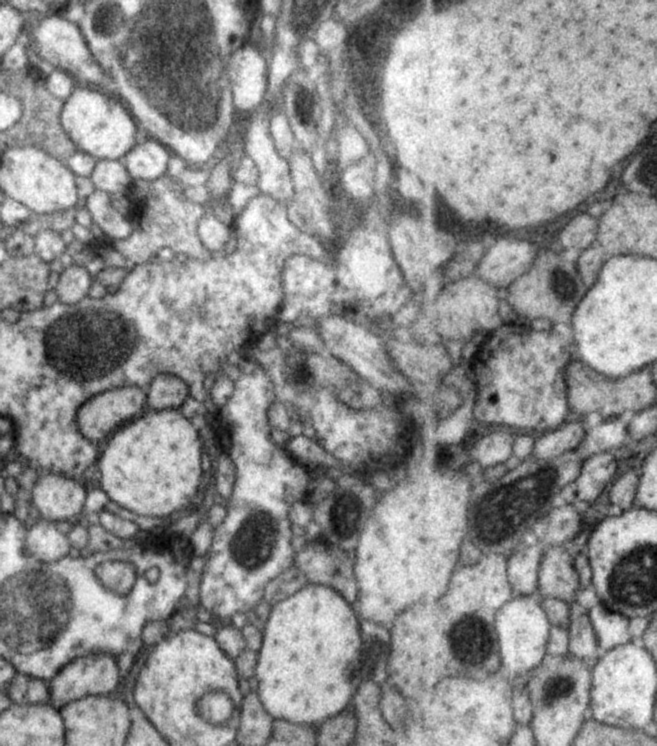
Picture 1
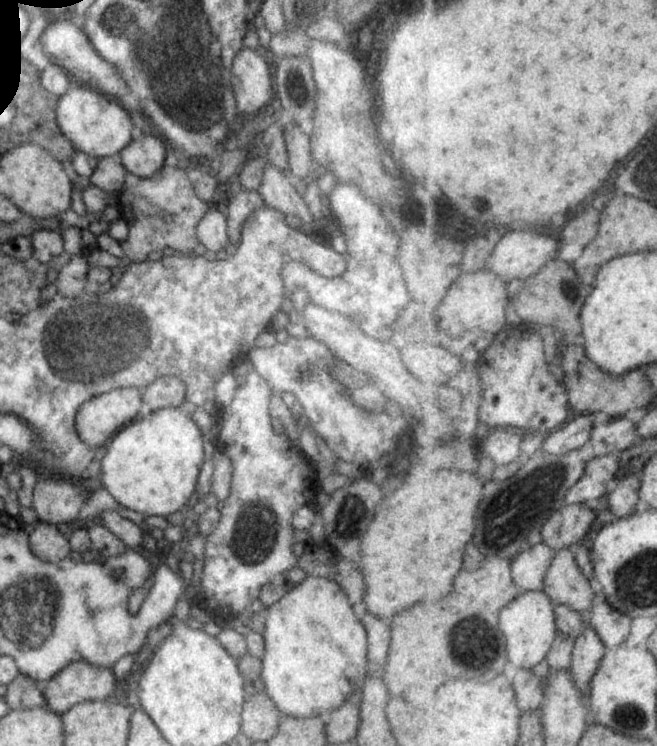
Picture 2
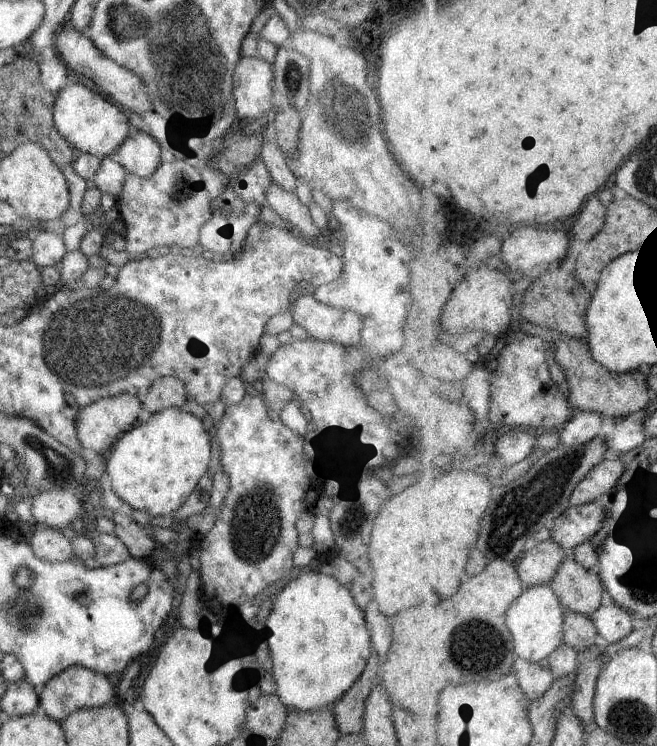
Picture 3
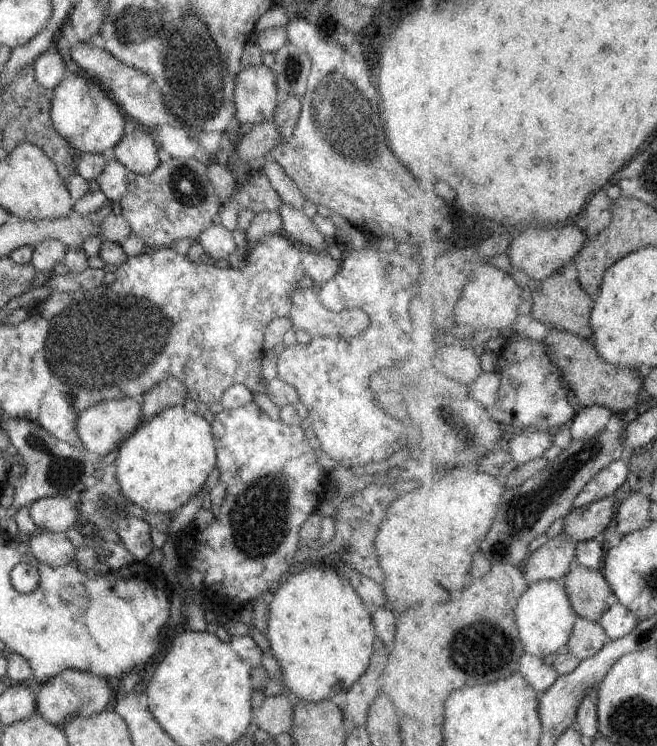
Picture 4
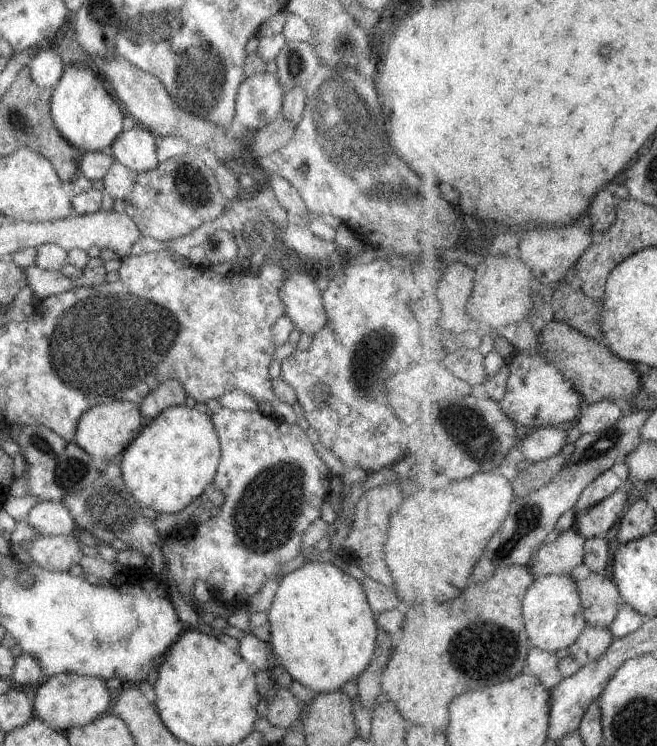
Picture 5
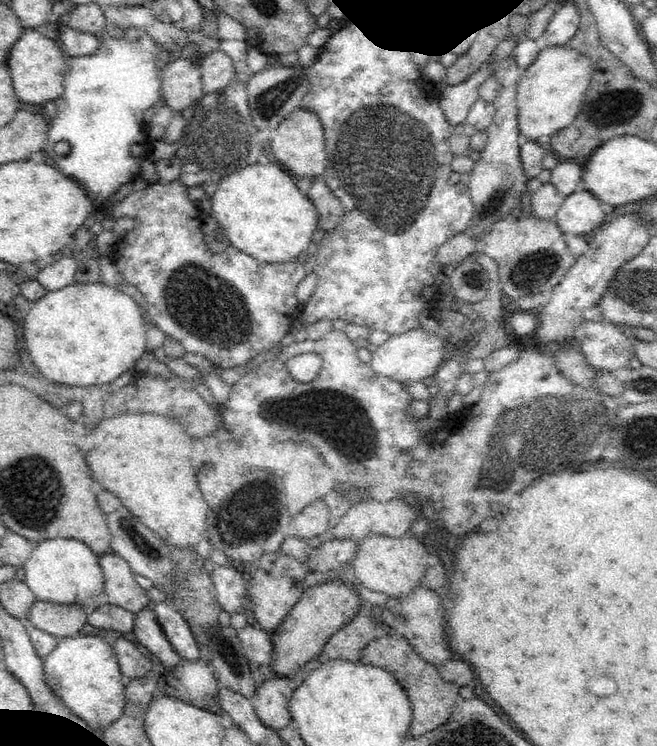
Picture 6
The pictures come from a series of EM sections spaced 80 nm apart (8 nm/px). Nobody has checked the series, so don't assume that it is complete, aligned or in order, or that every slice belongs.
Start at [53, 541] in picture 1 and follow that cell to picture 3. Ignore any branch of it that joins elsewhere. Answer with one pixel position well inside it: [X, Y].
[48, 544]

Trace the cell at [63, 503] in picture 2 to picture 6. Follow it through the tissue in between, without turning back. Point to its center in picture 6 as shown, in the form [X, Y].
[216, 71]

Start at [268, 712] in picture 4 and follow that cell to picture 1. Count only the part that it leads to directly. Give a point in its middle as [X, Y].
[255, 729]

